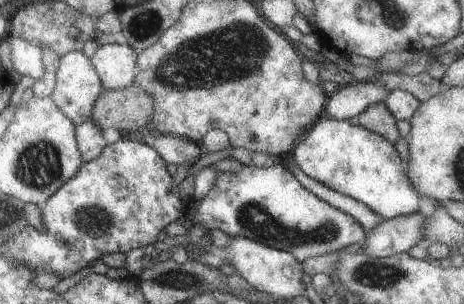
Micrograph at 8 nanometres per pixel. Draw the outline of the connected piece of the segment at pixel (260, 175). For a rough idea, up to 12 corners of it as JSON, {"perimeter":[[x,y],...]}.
{"perimeter":[[283,160],[218,171],[192,226],[298,262],[360,244],[362,225]]}

